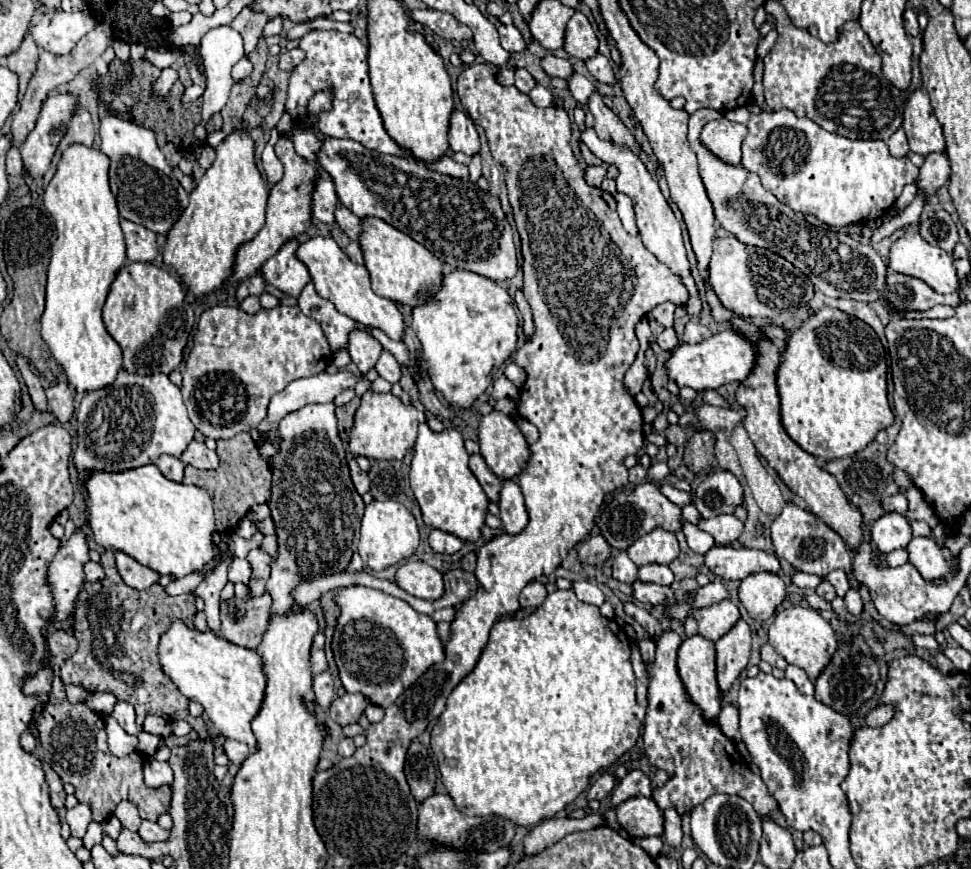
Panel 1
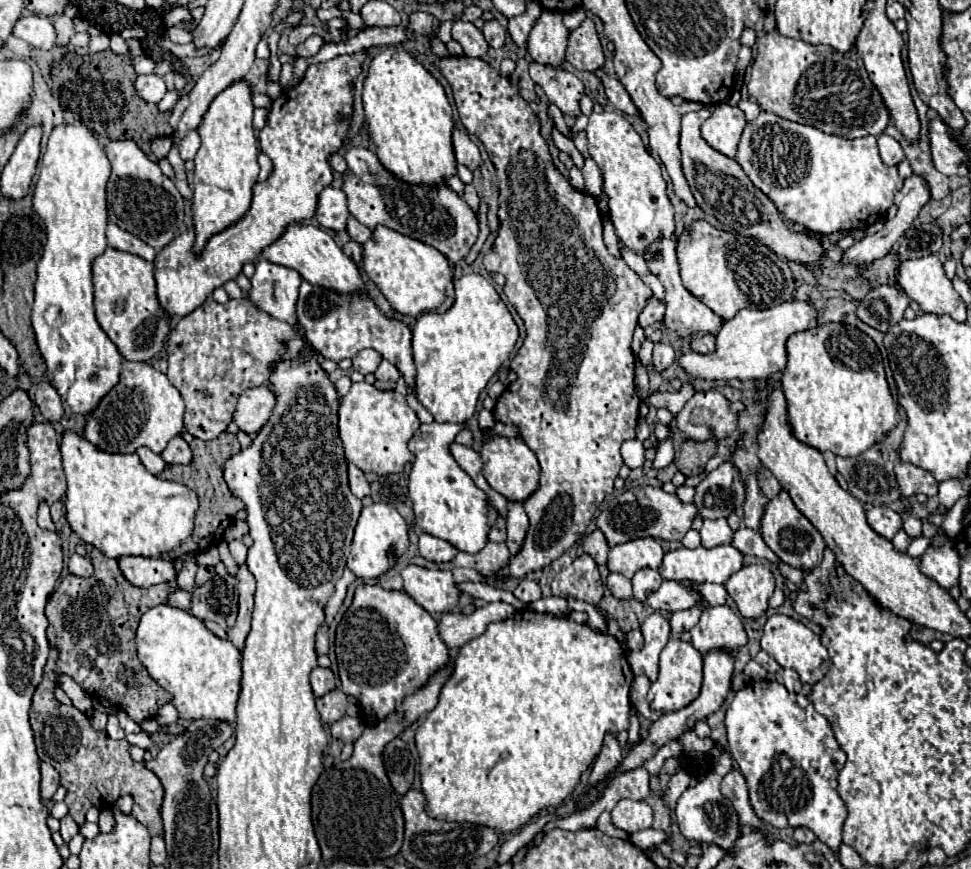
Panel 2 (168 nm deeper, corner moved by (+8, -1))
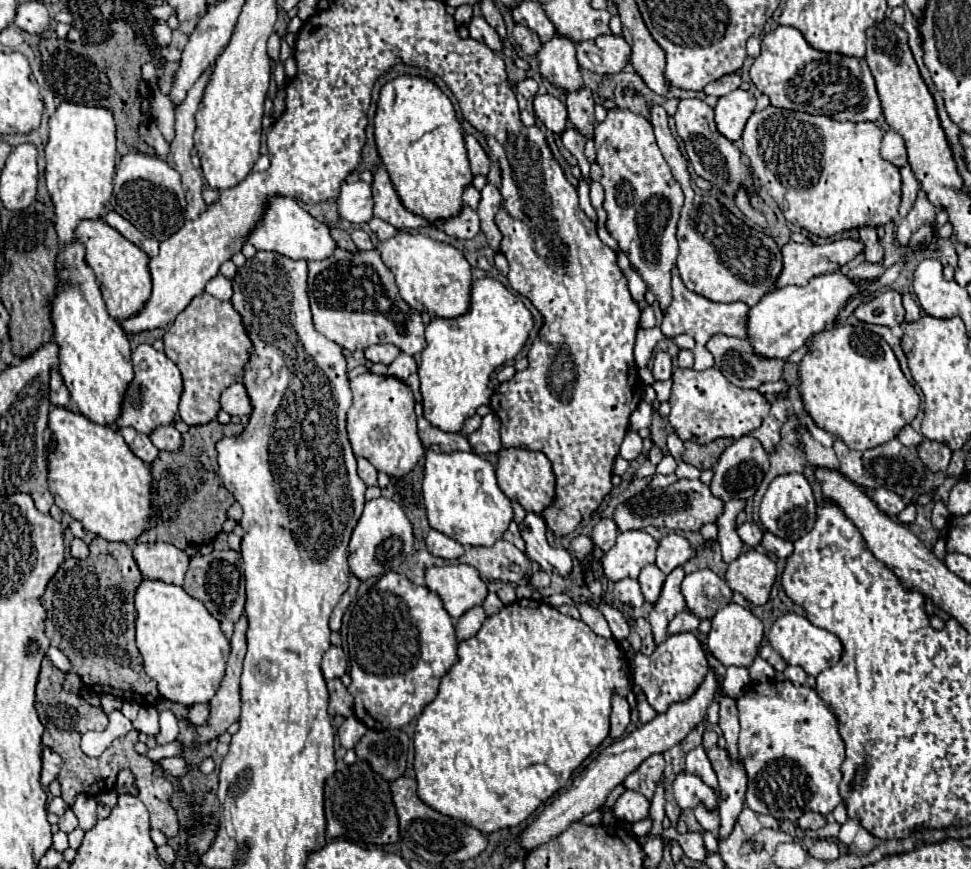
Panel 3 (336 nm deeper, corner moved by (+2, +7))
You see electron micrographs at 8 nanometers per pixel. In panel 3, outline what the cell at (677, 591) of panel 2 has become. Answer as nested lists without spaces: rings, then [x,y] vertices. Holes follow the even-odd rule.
[[[698,570],[686,574],[680,588],[686,606],[694,610],[700,618],[712,618],[722,606],[730,602],[732,596],[728,584],[718,578],[712,570]]]

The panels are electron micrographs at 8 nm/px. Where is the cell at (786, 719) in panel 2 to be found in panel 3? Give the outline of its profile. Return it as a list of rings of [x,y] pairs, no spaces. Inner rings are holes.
[[[764,682],[754,684],[738,700],[738,718],[740,718],[740,736],[738,750],[744,770],[748,774],[746,804],[758,814],[768,814],[778,820],[796,822],[806,810],[818,812],[822,816],[830,814],[838,804],[842,804],[840,794],[840,766],[844,762],[844,740],[838,732],[838,716],[830,706],[816,694],[814,688],[794,686],[786,682]]]

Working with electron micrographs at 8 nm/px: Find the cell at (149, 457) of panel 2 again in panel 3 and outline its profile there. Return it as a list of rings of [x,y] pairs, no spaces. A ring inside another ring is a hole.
[[[126,428],[126,430],[118,430],[122,434],[122,438],[126,440],[126,444],[130,446],[130,450],[142,458],[146,464],[152,464],[158,456],[158,448],[150,442],[150,436],[148,434],[142,434],[134,428]]]

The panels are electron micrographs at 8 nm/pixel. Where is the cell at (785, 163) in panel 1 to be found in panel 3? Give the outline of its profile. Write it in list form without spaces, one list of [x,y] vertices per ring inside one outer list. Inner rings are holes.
[[[768,106],[766,110],[754,112],[748,118],[740,150],[750,162],[750,168],[760,184],[778,202],[788,222],[820,238],[830,238],[842,230],[880,226],[898,216],[902,178],[898,168],[880,156],[880,142],[882,130],[874,122],[834,122],[826,116]]]

